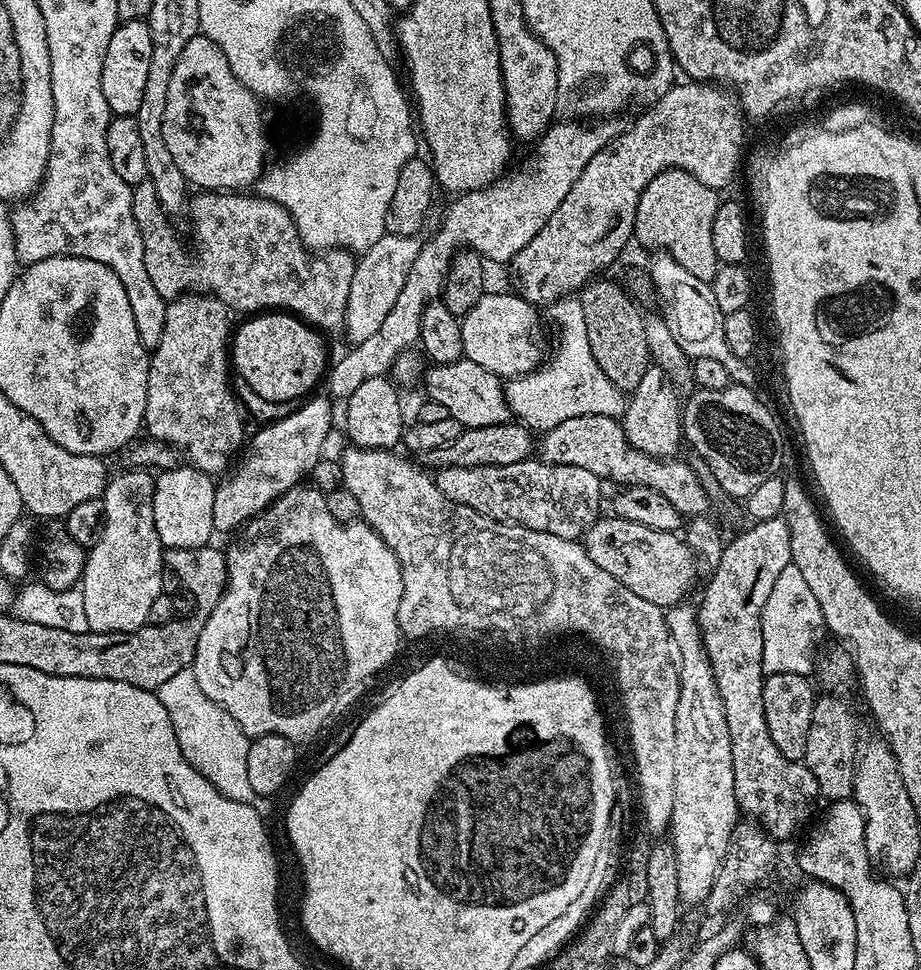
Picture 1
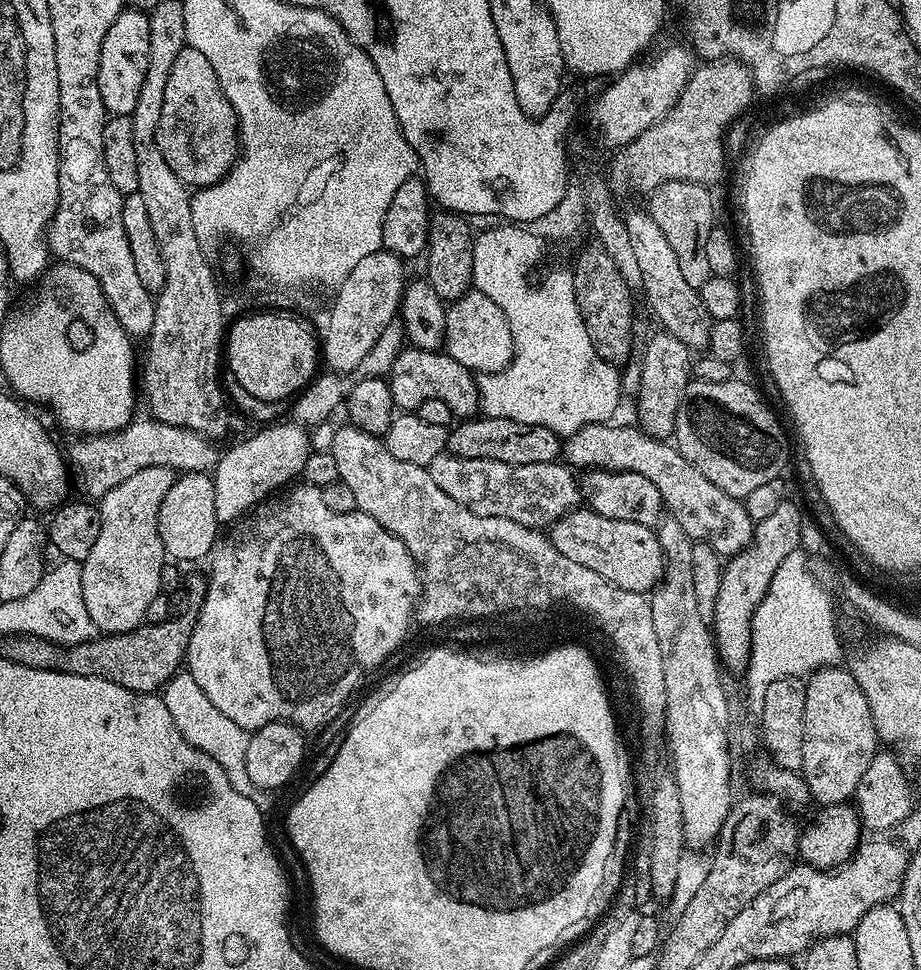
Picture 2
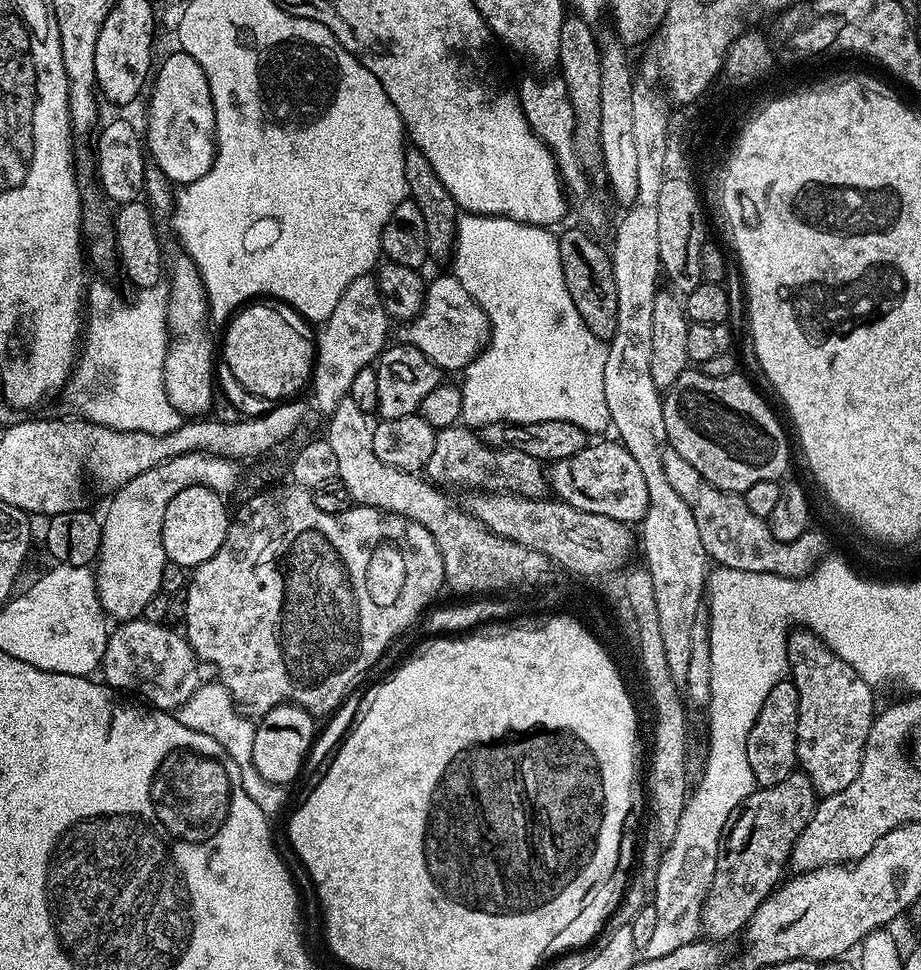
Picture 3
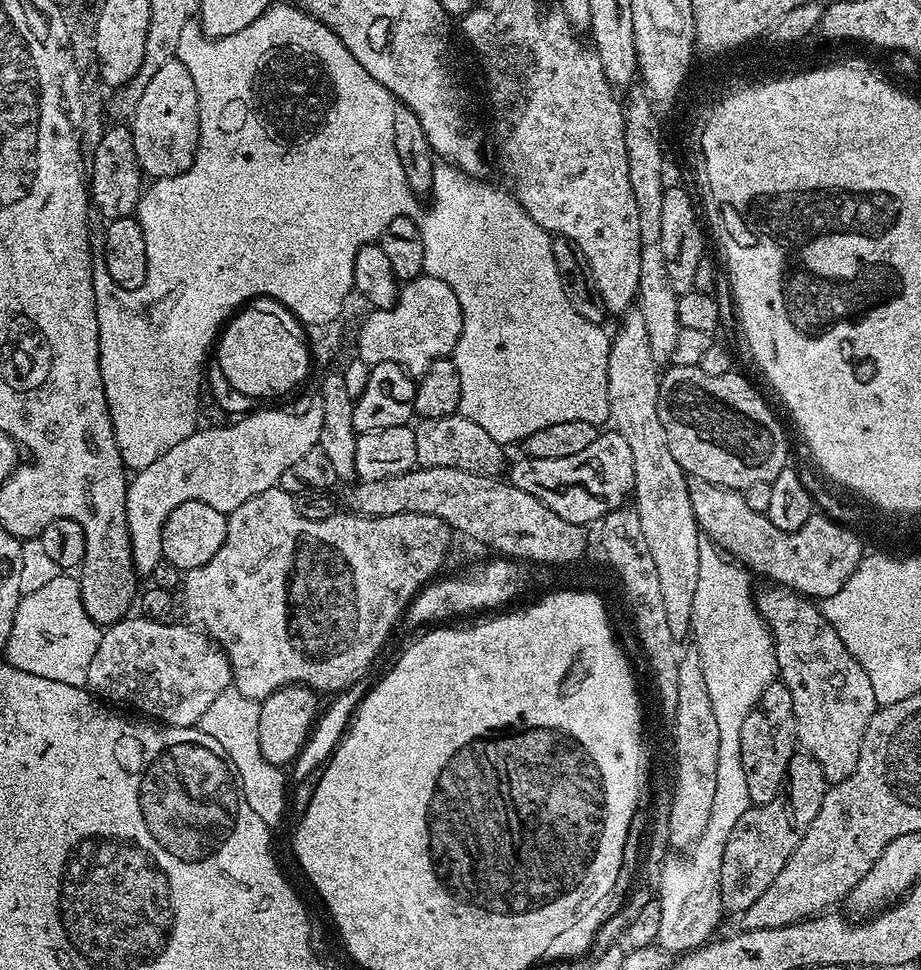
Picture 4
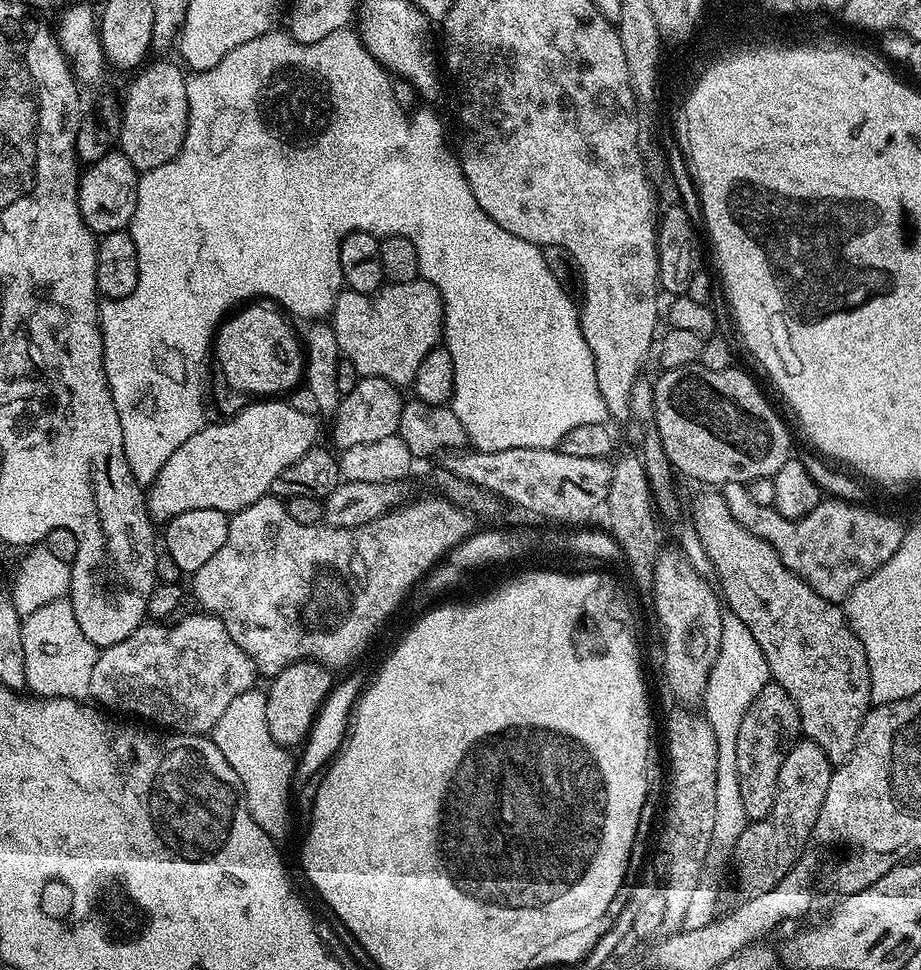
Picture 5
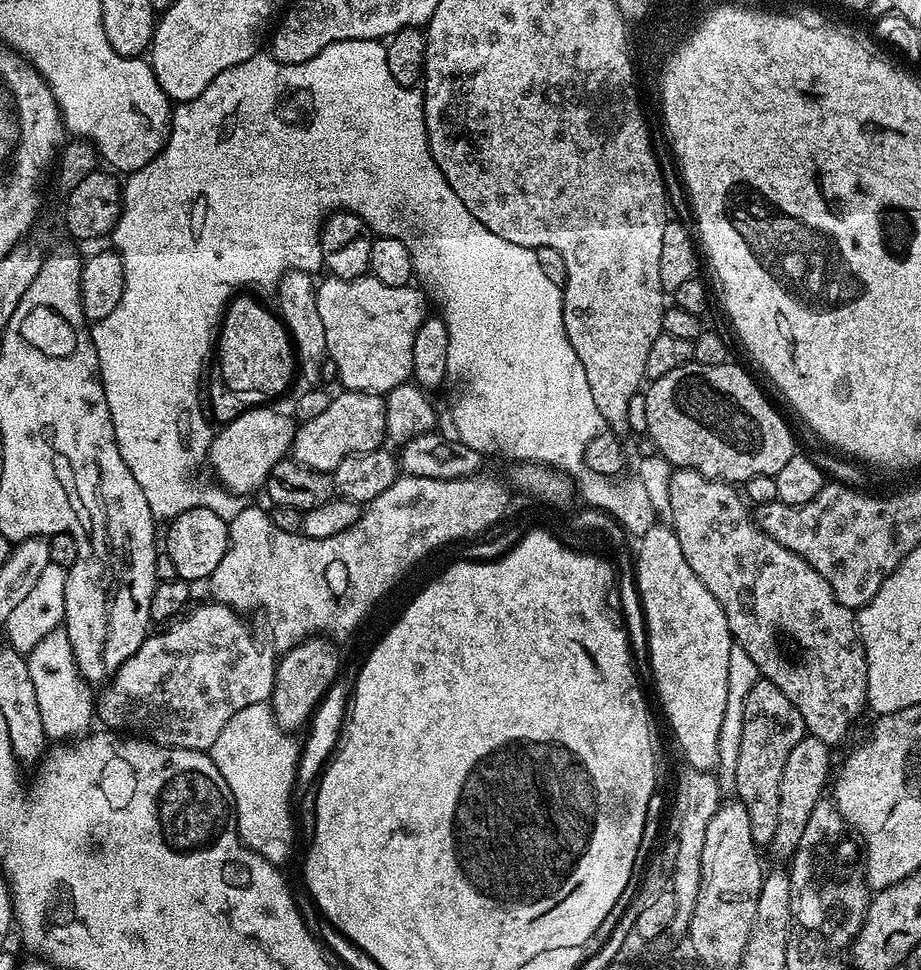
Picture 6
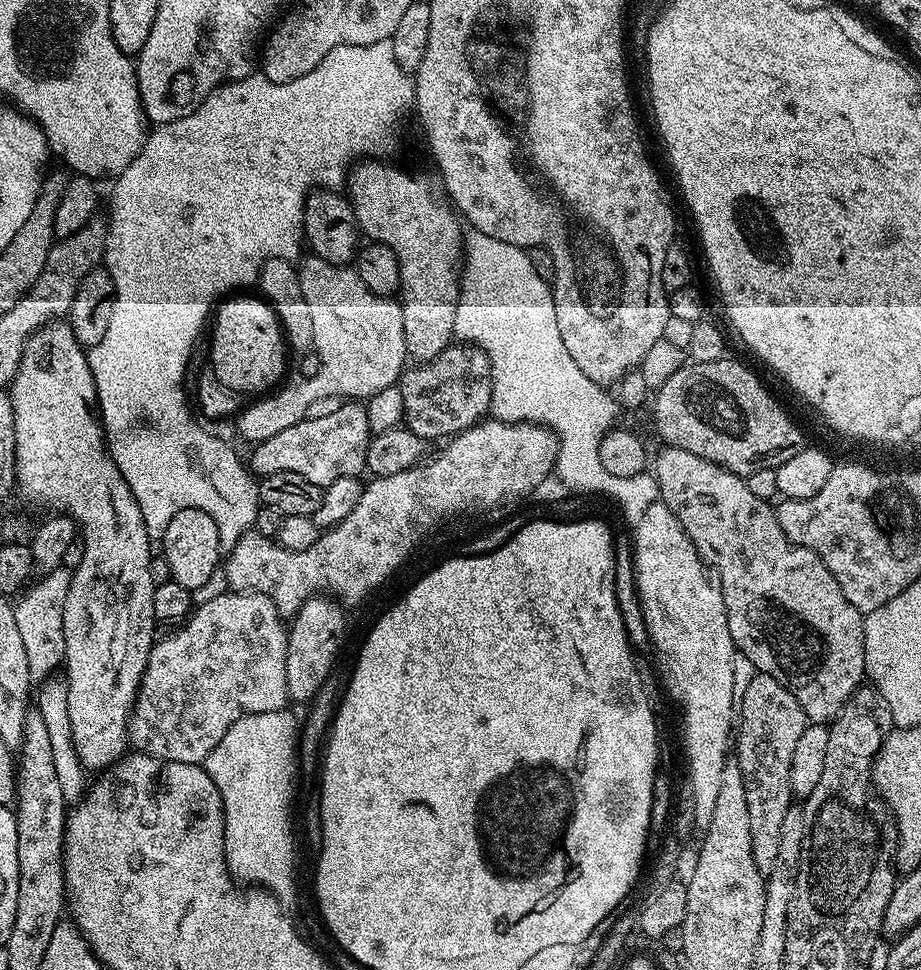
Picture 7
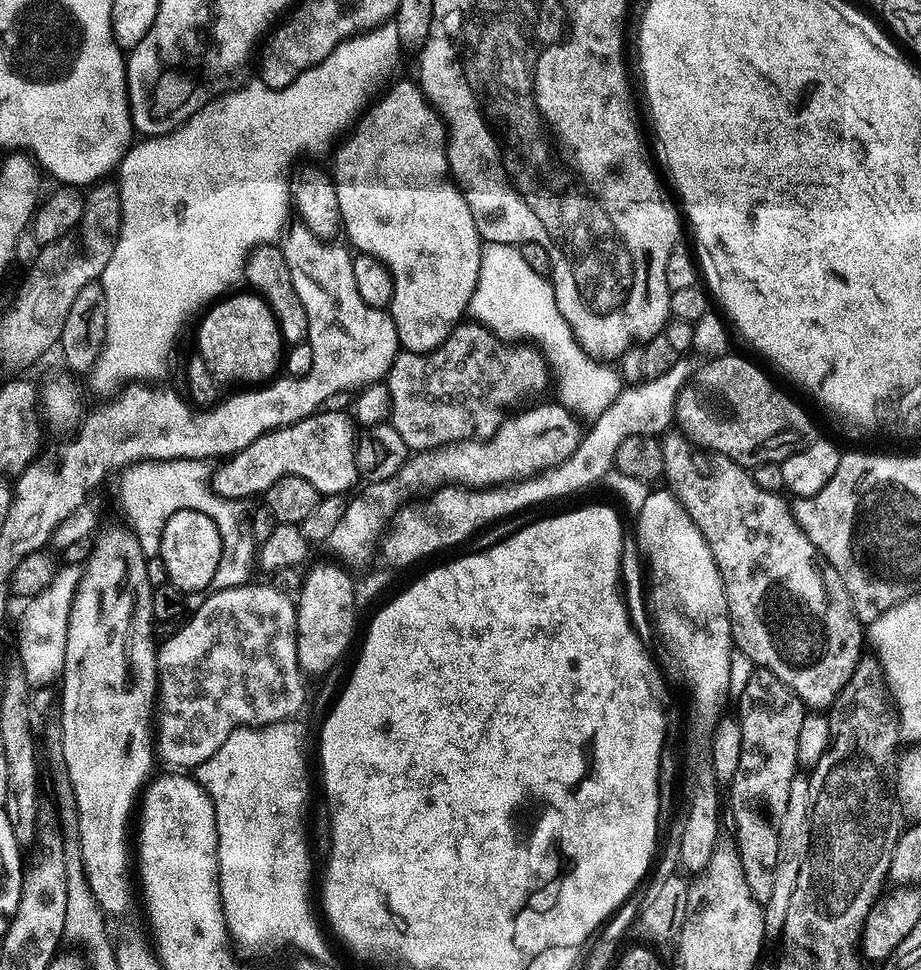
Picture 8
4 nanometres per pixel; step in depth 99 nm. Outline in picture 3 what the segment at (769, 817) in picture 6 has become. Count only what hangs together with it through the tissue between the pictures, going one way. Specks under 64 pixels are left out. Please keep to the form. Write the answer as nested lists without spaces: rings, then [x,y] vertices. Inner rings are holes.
[[[790,678],[779,680],[766,694],[754,726],[750,726],[750,738],[746,738],[746,758],[750,758],[750,770],[761,788],[778,786],[786,777],[797,771],[796,751],[798,750],[798,690]]]

